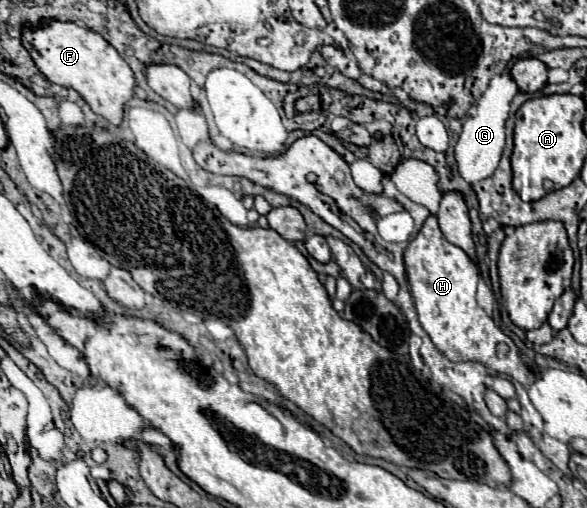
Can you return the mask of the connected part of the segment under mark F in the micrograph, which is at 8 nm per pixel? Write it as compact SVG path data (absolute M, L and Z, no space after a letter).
M44 20L42 28L24 30L22 44L34 58L38 70L50 82L74 88L98 116L106 118L114 126L122 124L124 104L136 92L136 78L122 56L100 34L80 28L74 22Z

